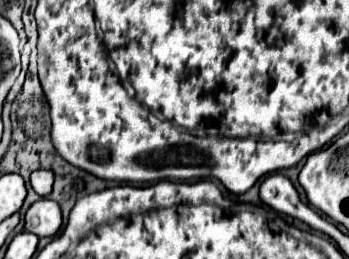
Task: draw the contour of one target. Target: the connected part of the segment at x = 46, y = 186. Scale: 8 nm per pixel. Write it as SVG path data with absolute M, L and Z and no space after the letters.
M38 169L32 173L30 181L32 181L34 191L40 197L48 197L52 191L52 185L54 185L54 171L52 169Z

